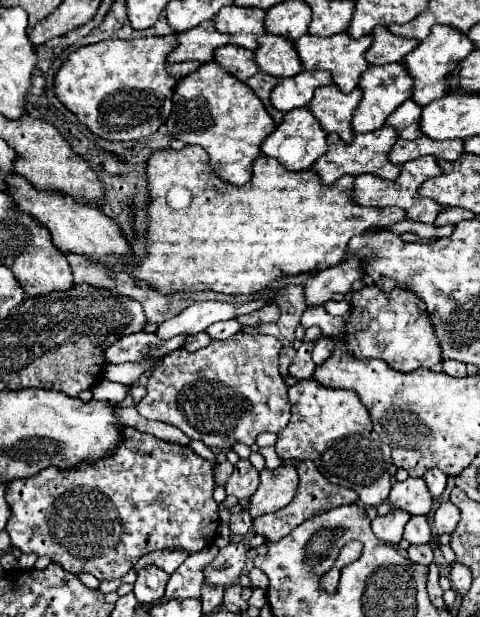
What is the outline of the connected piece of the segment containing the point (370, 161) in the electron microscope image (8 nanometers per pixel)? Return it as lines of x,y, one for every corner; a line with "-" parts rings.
383,126
383,128
367,132
367,134
355,134
351,144
345,144
339,136
327,134
329,150
313,164
313,170
321,176
323,184
333,184
345,174
359,176
359,174
367,174
367,172
377,174
377,176
387,178
387,180
395,180
399,176
399,166
389,162
389,150
397,142
397,138
399,138
399,134
393,126

